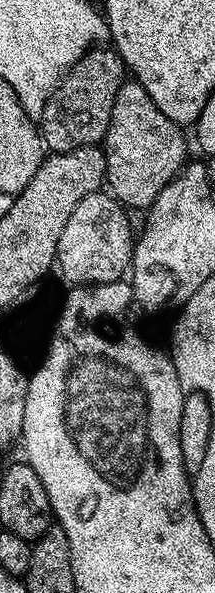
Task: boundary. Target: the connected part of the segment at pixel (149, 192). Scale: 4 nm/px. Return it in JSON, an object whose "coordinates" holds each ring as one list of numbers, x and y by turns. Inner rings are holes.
{"coordinates":[[124,82,121,90,117,90,117,102,113,106,113,114,109,118,107,135,101,141,101,147,107,159,107,175,105,177,106,187,110,195,114,196,124,208,134,210,146,210,151,203,169,186,174,176,179,175,184,164,188,163,187,140,183,137,184,129,175,124,161,110,157,110,157,102,149,98,145,86,138,82]]}

